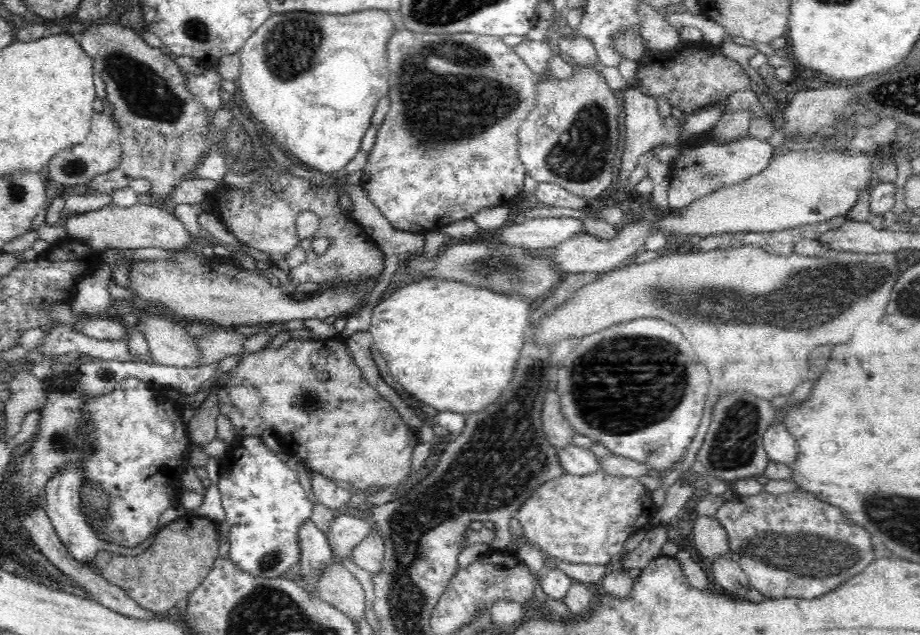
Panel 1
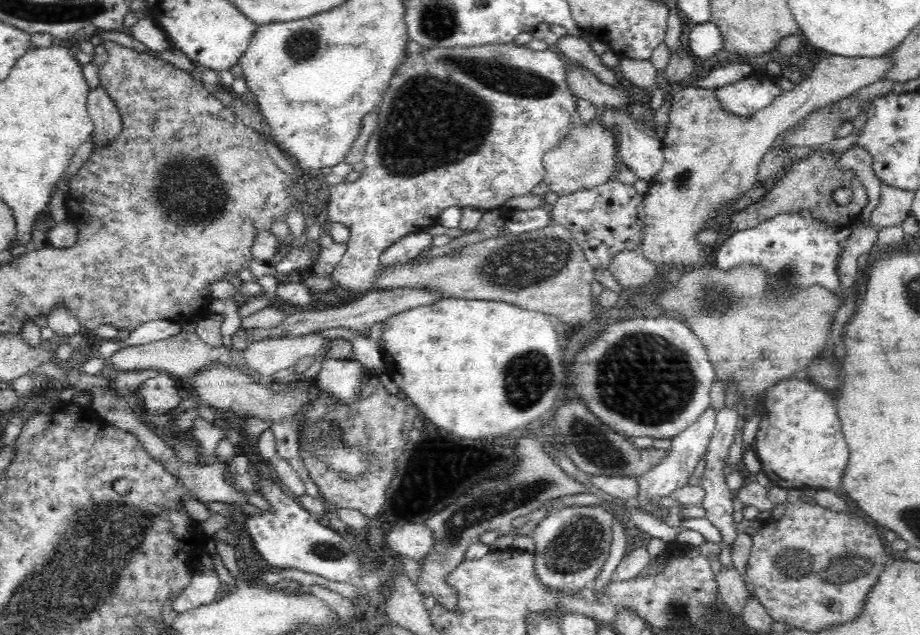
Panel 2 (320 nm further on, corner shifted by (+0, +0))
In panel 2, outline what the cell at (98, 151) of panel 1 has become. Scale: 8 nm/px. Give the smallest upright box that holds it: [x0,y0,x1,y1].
[87,84,123,148]

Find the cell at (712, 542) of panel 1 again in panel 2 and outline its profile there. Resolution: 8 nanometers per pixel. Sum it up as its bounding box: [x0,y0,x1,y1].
[716,566,749,615]

